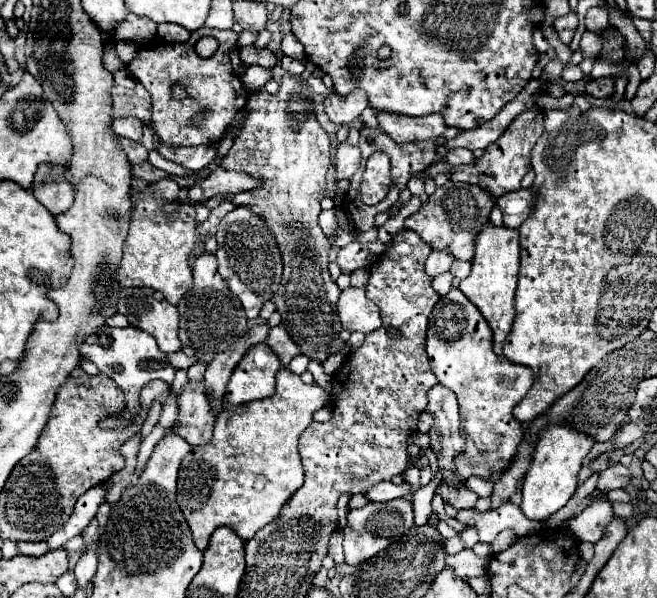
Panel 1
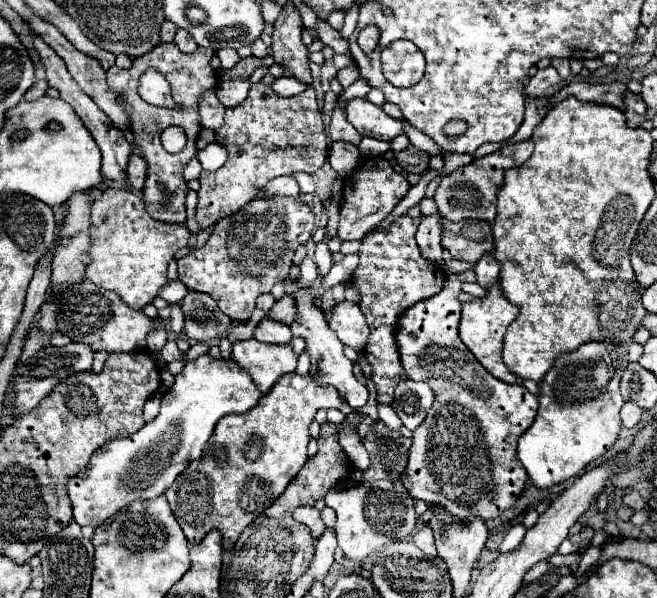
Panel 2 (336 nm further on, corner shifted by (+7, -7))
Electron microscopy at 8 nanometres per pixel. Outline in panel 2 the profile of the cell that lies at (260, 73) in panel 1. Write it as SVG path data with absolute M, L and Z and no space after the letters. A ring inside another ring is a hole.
M280 76L280 78L276 78L270 84L270 88L274 88L274 92L280 94L280 96L296 96L296 94L300 94L300 92L306 90L306 86L302 86L302 82L294 80L292 76Z

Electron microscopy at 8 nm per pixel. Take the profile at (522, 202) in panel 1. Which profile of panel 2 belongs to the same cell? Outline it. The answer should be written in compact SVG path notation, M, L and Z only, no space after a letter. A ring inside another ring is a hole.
M490 252L490 254L484 254L484 256L478 260L474 272L476 272L476 282L478 282L482 288L488 288L488 286L492 286L492 284L498 280L500 262L494 258L492 252Z

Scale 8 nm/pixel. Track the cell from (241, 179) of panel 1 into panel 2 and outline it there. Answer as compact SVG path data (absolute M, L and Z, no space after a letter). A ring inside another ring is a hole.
M282 176L282 178L274 178L264 186L264 196L272 198L272 196L298 196L300 188L298 182L290 176Z

